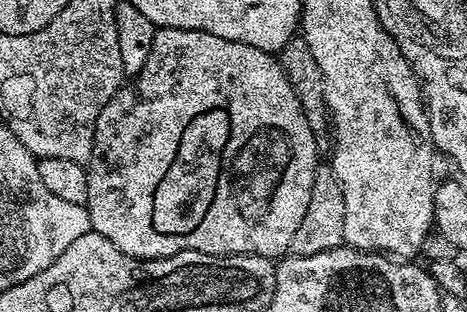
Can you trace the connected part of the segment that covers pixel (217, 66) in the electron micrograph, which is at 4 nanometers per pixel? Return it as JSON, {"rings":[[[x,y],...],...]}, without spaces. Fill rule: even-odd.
{"rings":[[[161,27],[154,33],[154,46],[150,49],[150,57],[146,60],[146,65],[142,65],[140,72],[134,76],[134,81],[125,82],[119,93],[110,97],[110,101],[104,106],[102,113],[98,113],[98,121],[94,129],[94,145],[86,164],[88,169],[88,201],[86,206],[92,222],[91,230],[97,231],[102,237],[106,237],[106,241],[110,241],[118,249],[122,249],[122,253],[133,255],[135,259],[165,259],[183,251],[197,251],[207,255],[261,255],[273,261],[279,260],[289,254],[290,241],[294,241],[294,232],[298,230],[298,225],[302,222],[306,208],[310,206],[310,188],[314,186],[314,173],[318,166],[316,135],[312,131],[315,131],[313,124],[306,121],[306,113],[302,109],[294,89],[290,89],[290,81],[282,69],[279,58],[273,52],[263,51],[254,45],[246,45],[242,41],[230,41],[226,37],[214,37],[214,33],[195,31],[194,29],[178,29],[177,27]]]}

